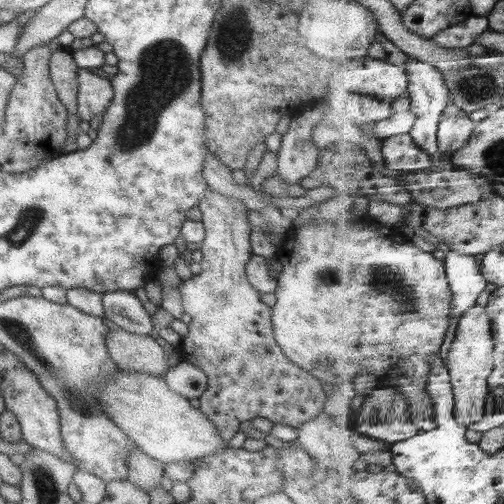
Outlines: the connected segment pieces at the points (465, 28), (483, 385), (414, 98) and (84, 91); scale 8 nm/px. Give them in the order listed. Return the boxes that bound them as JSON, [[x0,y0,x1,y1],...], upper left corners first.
[[433,15,490,48],[449,304,494,429],[408,57,450,157],[77,67,113,124]]

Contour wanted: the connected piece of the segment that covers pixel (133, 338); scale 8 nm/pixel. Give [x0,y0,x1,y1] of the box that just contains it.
[104,329,168,378]

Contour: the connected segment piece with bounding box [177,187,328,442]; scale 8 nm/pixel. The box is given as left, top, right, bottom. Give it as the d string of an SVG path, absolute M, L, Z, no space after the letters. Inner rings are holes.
M209 187L198 200L196 208L202 215L199 221L204 227L204 240L197 247L202 255L199 263L201 272L196 277L182 281L177 288L181 308L191 319L179 350L183 352L184 360L200 368L208 380L207 388L198 396L198 409L203 416L207 416L223 442L229 442L239 431L239 424L243 420L250 421L255 417L267 418L272 424L287 424L296 429L323 411L328 387L280 352L273 337L271 308L261 302L260 292L247 281L244 269L252 255L248 209L240 200L228 198Z

